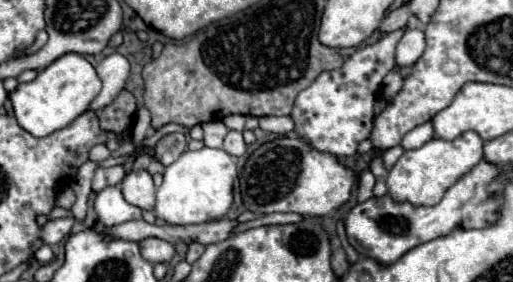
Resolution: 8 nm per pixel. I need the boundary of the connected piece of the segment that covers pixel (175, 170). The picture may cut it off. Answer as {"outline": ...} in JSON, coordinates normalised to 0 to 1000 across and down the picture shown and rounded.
{"outline":[[[431,525],[361,532],[345,574],[322,596],[318,652],[306,674],[302,759],[326,794],[396,794],[427,780],[454,723],[454,645],[462,589],[450,546]]]}

